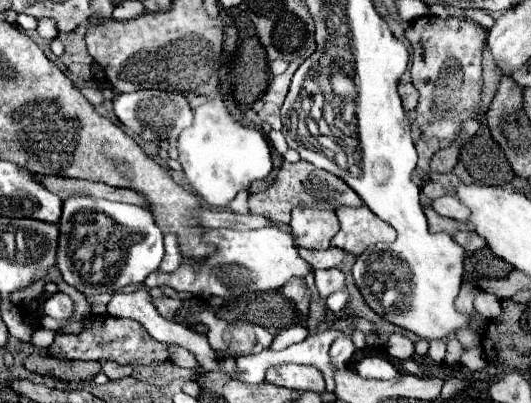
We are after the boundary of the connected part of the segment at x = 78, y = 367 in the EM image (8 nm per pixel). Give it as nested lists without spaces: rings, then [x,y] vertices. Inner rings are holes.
[[[38,353],[30,355],[24,361],[24,367],[28,371],[50,375],[54,379],[62,381],[84,381],[92,379],[96,373],[100,373],[98,361],[68,361],[68,359],[56,359],[56,357],[42,357]]]

